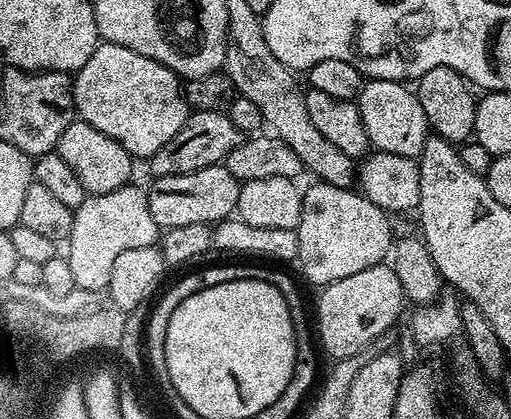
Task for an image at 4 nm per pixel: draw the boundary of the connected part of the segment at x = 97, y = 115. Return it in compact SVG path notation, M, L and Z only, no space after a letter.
M100 42L99 48L93 53L93 57L89 57L89 61L85 61L85 65L80 71L74 72L73 82L75 85L75 109L78 118L85 120L89 125L93 125L93 129L101 129L101 133L105 133L105 137L113 137L113 141L120 143L136 160L150 160L151 155L157 153L157 149L161 149L161 145L165 145L165 141L169 141L169 137L173 137L173 133L182 129L189 114L185 87L179 76L165 65L161 65L149 57L141 57L141 53L133 53L133 49L125 49L116 43Z

